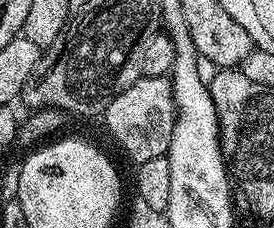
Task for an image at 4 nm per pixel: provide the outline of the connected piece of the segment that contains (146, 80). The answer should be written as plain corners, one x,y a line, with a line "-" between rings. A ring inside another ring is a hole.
143,75
120,95
113,97
113,101
106,109
105,118
107,118
108,133
119,142
120,149
132,159
132,164
138,165
145,161
153,161
153,157
166,155
175,124
175,98
170,78
166,75

